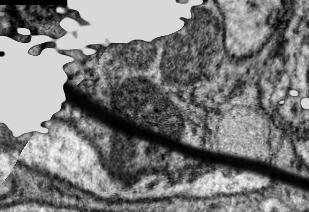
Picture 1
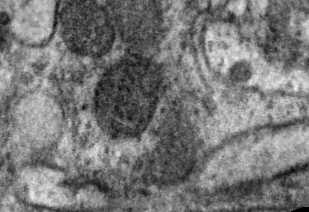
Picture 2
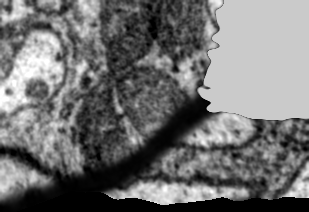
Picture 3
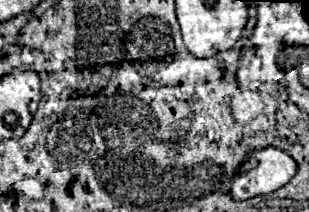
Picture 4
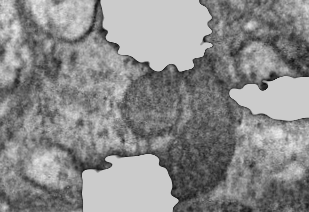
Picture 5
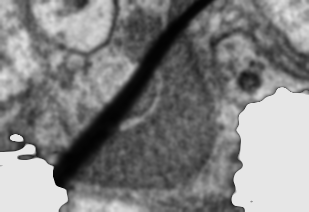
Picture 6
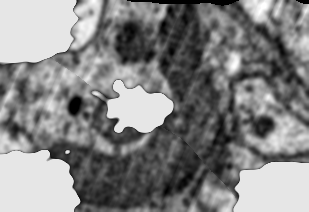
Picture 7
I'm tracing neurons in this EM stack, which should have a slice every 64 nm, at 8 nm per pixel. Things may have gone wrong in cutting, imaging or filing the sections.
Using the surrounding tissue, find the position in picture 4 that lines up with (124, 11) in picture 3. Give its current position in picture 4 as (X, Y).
(95, 37)

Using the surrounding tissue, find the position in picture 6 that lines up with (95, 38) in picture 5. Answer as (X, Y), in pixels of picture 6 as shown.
(111, 51)

